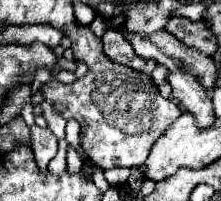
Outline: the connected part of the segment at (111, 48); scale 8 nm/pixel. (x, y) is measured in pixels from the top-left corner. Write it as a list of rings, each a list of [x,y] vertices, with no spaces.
[[[106,29],[106,33],[102,35],[102,43],[104,43],[104,51],[106,55],[114,61],[114,63],[122,63],[122,65],[128,65],[136,71],[142,71],[142,73],[152,73],[154,67],[156,67],[156,61],[154,59],[144,59],[144,57],[138,57],[134,53],[134,49],[130,47],[128,41],[124,41],[124,37],[114,31],[114,29]]]

